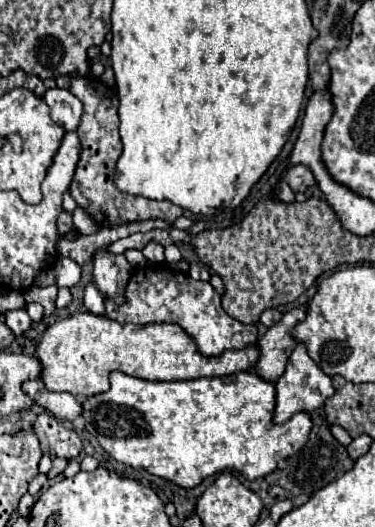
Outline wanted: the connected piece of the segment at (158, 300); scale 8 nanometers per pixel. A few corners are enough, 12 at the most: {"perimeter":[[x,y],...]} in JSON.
{"perimeter":[[169,264],[133,270],[119,324],[179,324],[205,358],[257,342],[209,282]]}

